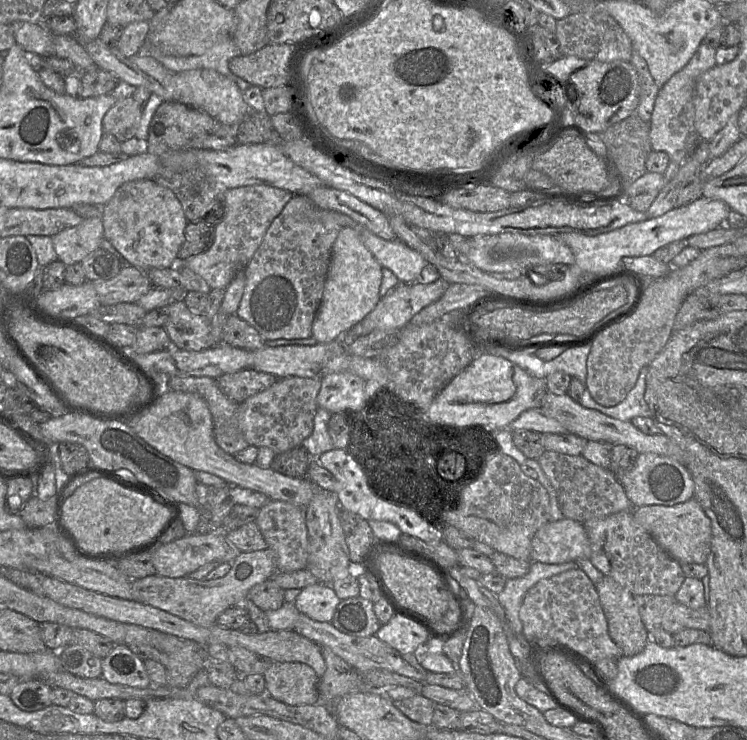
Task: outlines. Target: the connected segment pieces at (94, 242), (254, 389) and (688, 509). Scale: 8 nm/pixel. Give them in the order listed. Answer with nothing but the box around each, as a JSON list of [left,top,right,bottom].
[[51,217,104,266],[216,369,279,404],[633,499,711,564]]

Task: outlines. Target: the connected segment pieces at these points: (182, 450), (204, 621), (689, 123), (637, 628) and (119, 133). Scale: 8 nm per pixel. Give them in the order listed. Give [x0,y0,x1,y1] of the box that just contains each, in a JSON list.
[[128,388,317,507],[132,548,276,627],[650,42,716,164],[595,576,650,656],[102,96,142,143]]

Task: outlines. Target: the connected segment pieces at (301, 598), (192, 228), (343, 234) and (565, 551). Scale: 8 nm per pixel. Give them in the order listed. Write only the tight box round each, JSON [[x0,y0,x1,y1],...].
[[294,583,340,622],[178,219,214,262],[312,225,382,342],[531,518,590,564]]

